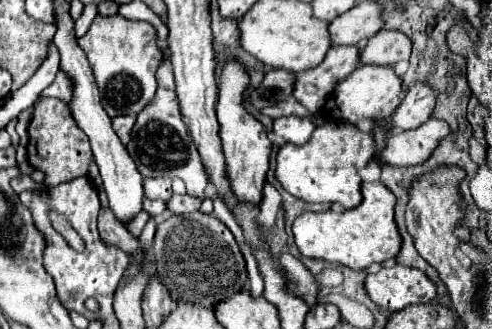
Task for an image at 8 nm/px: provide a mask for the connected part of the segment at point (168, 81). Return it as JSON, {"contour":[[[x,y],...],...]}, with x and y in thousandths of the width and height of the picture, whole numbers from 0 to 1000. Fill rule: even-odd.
{"contour":[[[329,179],[321,222],[317,222],[317,246],[321,246],[321,277],[317,277],[313,301],[280,343],[280,362],[272,380],[272,416],[260,435],[260,465],[268,483],[276,483],[272,495],[293,538],[358,532],[378,556],[382,593],[415,599],[415,568],[423,562],[423,550],[419,550],[419,526],[411,514],[402,459],[398,459],[390,422],[382,416],[378,380],[374,380],[366,331],[362,331],[346,179]],[[354,477],[370,477],[370,483],[354,483]]]}

